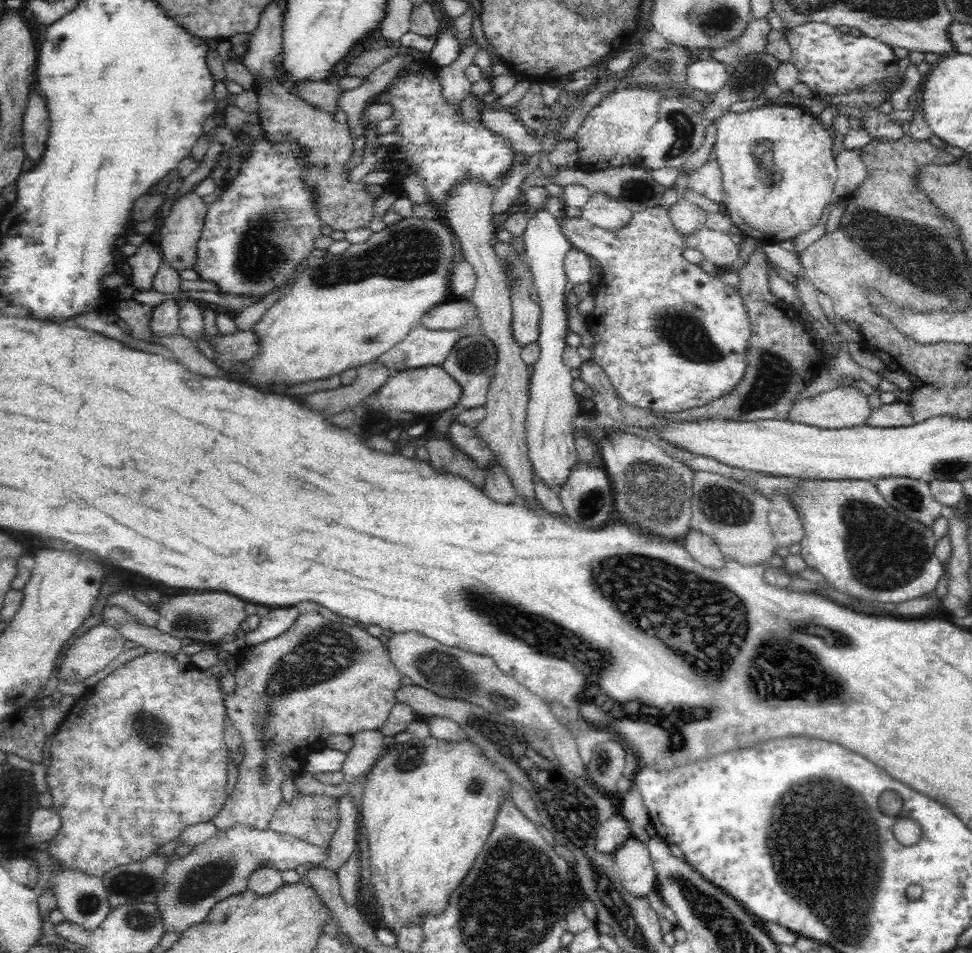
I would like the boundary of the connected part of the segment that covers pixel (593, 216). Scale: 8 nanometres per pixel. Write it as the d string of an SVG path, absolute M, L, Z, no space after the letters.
M600 192L592 194L580 208L581 219L606 231L618 231L628 225L633 214L624 205Z

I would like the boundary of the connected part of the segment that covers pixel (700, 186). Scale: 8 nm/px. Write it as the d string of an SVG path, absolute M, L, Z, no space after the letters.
M714 159L707 160L688 177L687 190L705 196L718 203L723 209L723 178L720 167Z

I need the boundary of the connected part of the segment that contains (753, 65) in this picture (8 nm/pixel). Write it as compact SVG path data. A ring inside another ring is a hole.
M766 51L761 53L750 53L745 57L742 56L741 59L737 60L737 63L732 66L726 66L728 70L728 82L724 84L724 87L720 92L713 94L709 101L704 105L702 109L702 115L704 120L707 122L706 127L706 142L708 146L715 144L716 135L717 135L717 125L715 122L724 116L724 114L730 112L730 104L734 102L744 102L744 100L756 100L760 102L763 100L763 95L765 90L772 84L775 84L775 73L778 65L781 62L776 59L776 57L768 54ZM732 70L732 72L730 72Z

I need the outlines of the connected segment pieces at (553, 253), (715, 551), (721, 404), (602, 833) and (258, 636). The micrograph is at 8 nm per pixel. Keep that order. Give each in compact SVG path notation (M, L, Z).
M547 208L536 212L528 218L527 228L523 234L525 244L525 263L533 276L533 285L539 296L540 324L538 324L538 340L540 356L533 364L534 371L530 376L529 401L527 408L527 446L529 460L536 476L549 490L556 495L568 483L572 467L578 461L575 443L572 439L572 426L580 412L578 395L572 391L572 375L563 361L563 350L569 330L568 308L564 285L567 276L564 268L564 257L573 247L561 230L560 224Z
M688 530L688 538L684 538L684 548L692 554L696 562L700 562L706 568L722 570L726 565L725 555L718 549L718 545L711 536L698 532L698 530Z
M757 246L756 250L740 268L738 275L740 276L739 285L736 290L742 296L741 300L749 316L749 339L745 347L745 373L736 383L728 394L712 399L712 402L705 403L704 406L691 408L680 411L678 414L667 414L672 419L736 419L744 422L758 421L761 419L776 421L788 421L788 413L792 405L798 402L796 396L803 390L808 388L812 379L818 374L823 364L823 354L812 343L806 330L804 321L798 312L784 301L776 298L770 291L768 285L769 268L766 267L767 256L764 254L763 247Z
M616 814L603 822L596 833L595 849L602 854L613 854L628 839L632 838L631 830L622 815Z
M296 606L270 608L266 615L261 616L258 627L246 632L244 640L246 644L254 646L276 638L277 635L284 634L298 617L299 611Z

